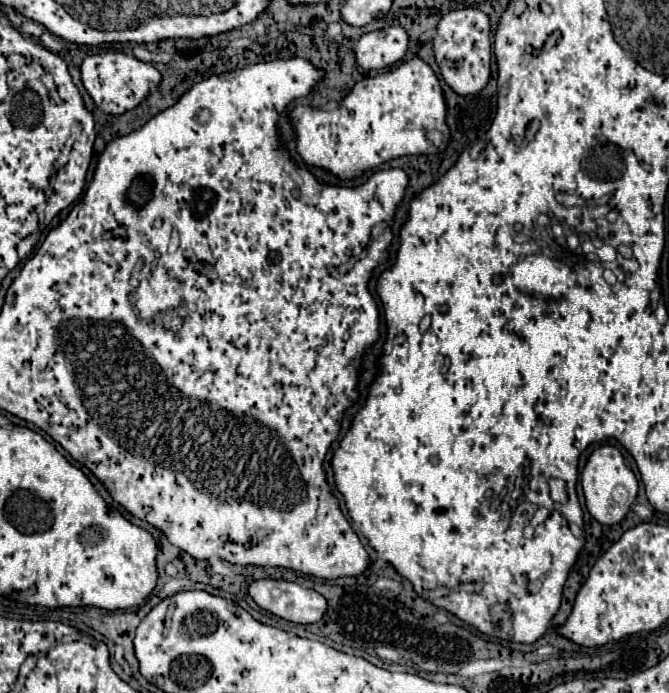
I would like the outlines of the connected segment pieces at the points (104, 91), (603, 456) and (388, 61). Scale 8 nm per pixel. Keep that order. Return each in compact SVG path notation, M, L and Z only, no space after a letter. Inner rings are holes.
M115 50L88 55L80 67L80 73L86 91L90 93L98 109L108 115L120 115L138 107L150 95L150 87L160 85L162 81L160 71L156 71L150 63L138 61L136 57Z
M600 445L596 447L582 471L582 489L586 497L586 507L590 515L600 521L602 525L616 525L624 519L628 509L632 507L636 493L638 493L638 479L630 467L626 467L624 457L618 447L614 445Z
M388 27L380 31L372 31L360 37L354 47L356 59L360 67L366 71L370 69L384 69L398 63L408 51L408 35L402 27Z

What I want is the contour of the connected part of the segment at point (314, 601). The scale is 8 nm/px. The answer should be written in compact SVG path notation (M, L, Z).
M258 579L248 593L262 609L300 625L320 621L328 609L320 593L284 579Z

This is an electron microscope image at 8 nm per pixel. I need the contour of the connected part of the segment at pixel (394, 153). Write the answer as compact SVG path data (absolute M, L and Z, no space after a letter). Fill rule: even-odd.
M414 57L392 71L380 73L376 77L362 79L354 85L352 93L344 97L338 109L312 109L312 107L296 107L292 111L292 121L298 137L298 153L304 163L314 167L324 167L340 179L352 179L368 169L378 167L380 163L392 161L402 155L434 155L442 153L450 143L450 129L446 125L446 99L440 87L436 73L422 59Z

